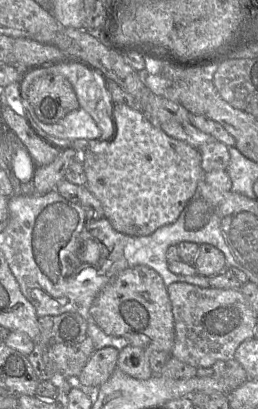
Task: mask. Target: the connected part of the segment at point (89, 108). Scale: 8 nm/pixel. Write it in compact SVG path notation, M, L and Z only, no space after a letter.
M64 63L53 65L47 68L42 68L31 72L24 80L22 86L22 92L28 91L32 82L41 75L48 74L60 74L64 76L72 85L75 94L77 96L79 106L84 109L95 121L101 131L99 138L88 140L88 139L75 139L70 148L73 148L80 153L88 148L97 146L101 141L103 143L113 138L113 106L110 92L106 88L105 77L96 69L77 63Z

